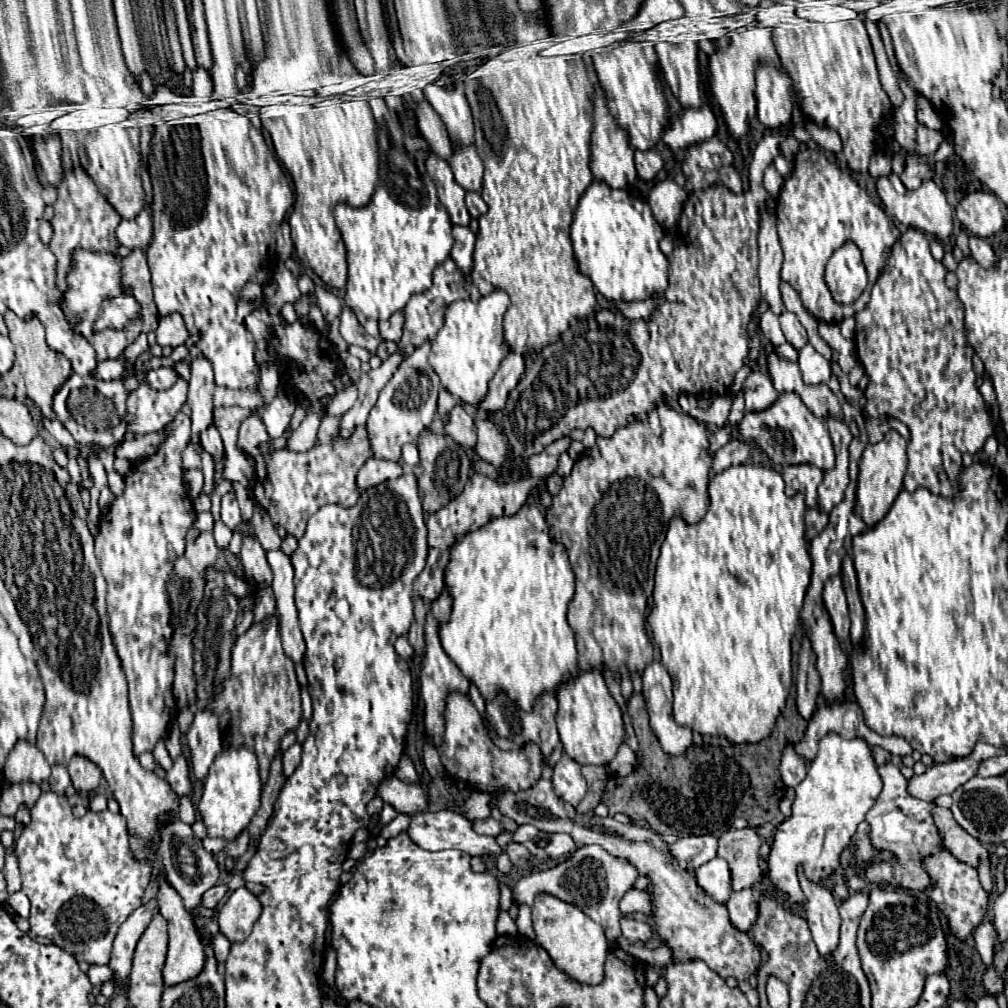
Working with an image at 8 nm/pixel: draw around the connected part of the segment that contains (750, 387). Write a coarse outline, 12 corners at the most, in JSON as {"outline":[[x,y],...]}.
{"outline":[[753,370],[745,384],[749,412],[761,412],[777,400],[767,374]]}

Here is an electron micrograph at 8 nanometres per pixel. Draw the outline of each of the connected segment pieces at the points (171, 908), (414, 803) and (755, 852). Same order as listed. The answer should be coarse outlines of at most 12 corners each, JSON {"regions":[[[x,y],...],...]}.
{"regions":[[[159,876],[159,912],[169,922],[165,986],[203,972],[205,948],[179,900]],[[391,776],[377,794],[401,814],[429,806],[421,784]],[[753,828],[719,836],[717,856],[727,860],[731,888],[761,882],[761,838]]]}

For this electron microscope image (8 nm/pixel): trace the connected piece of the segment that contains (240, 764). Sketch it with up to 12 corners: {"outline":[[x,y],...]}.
{"outline":[[223,748],[197,806],[209,838],[235,840],[259,808],[257,756]]}

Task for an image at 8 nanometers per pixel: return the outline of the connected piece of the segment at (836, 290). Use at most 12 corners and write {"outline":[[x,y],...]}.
{"outline":[[853,242],[833,252],[825,280],[835,302],[853,304],[867,286]]}

